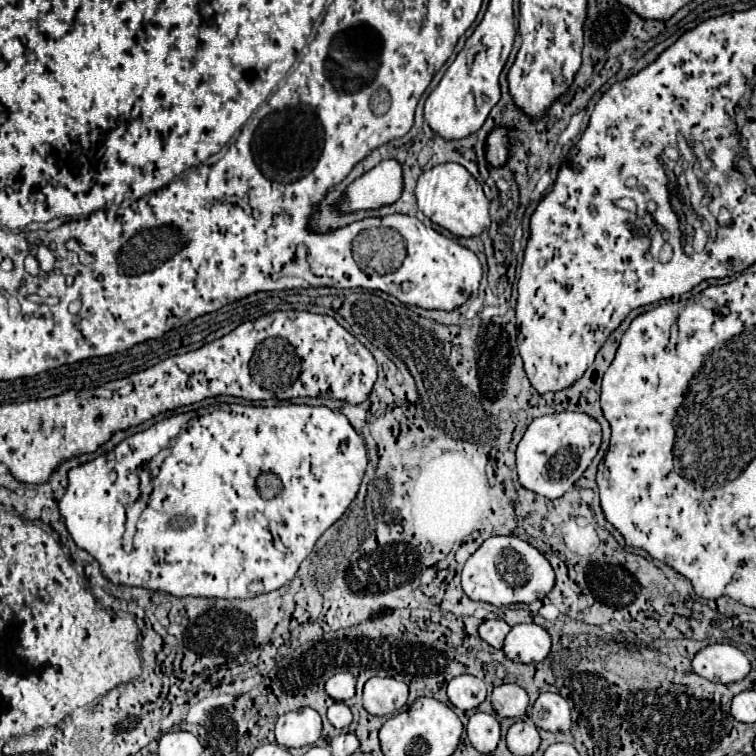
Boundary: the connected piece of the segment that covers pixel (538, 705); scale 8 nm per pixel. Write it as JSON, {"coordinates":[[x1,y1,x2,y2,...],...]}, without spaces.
{"coordinates":[[542,693,532,707,532,721,538,729,568,731,570,729,570,705,558,693]]}

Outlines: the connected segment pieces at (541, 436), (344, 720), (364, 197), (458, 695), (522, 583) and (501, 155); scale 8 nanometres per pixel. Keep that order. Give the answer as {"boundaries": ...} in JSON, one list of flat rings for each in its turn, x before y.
{"boundaries":[[[552,413,534,419,516,449,518,481,546,499,558,499,582,477,602,443,602,427,586,413]],[[336,701,336,703,328,709,328,715,326,715,326,717,328,717,330,725,336,727,336,729,342,729,342,727,346,727,346,725,352,723,352,713,350,713,348,705,342,703,342,701]],[[390,159,376,165,372,171,358,177,346,191,344,201,338,205,342,211,378,209,394,203,402,193,402,169]],[[460,675,448,683,448,699,458,709,476,709,486,699,486,685,474,675]],[[508,535,490,537,466,561,462,571,462,589,474,601,492,603,496,607,510,603,532,603,548,595,554,587,554,571,548,559,530,543]],[[496,127,486,139,486,157,494,167,506,163,508,157,508,131,506,127]]]}

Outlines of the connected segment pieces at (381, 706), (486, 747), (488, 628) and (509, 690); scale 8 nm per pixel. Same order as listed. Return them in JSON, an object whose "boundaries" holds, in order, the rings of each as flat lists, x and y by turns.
{"boundaries":[[[372,677,364,685,362,703,370,715,394,715,408,699,408,687,394,677]],[[474,713,466,725,466,733,472,747,480,753,494,751,500,741,500,725,496,717,488,713]],[[494,619,494,621,484,621,480,627,478,627,478,633,480,637,490,643,494,649,502,649,502,643,504,643,504,637,508,635,510,627,506,621,502,619]],[[516,683,494,687,492,707,498,717,522,717,528,707,528,695]]]}

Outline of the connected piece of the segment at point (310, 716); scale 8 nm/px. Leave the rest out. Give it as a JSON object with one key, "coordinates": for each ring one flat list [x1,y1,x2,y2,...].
{"coordinates":[[310,707,284,713,276,721,276,743,282,747,314,745,320,739,320,733,322,719]]}

